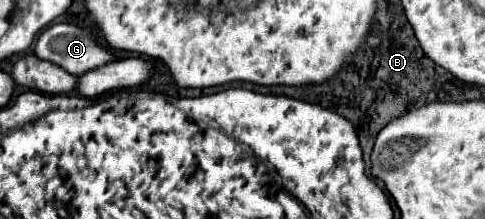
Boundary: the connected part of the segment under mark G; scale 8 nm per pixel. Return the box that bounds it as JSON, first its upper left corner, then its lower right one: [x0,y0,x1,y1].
[35,22,113,76]

